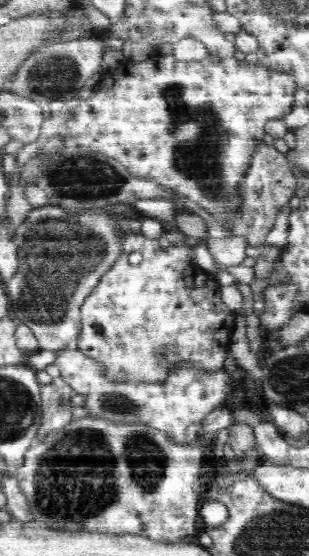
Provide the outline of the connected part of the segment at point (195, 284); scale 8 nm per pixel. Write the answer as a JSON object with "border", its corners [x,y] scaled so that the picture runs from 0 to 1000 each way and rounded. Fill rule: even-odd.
{"border":[[[392,417],[398,453],[385,468],[333,493],[301,525],[275,536],[259,554],[262,594],[246,610],[246,626],[285,644],[324,655],[343,680],[382,687],[534,687],[566,658],[621,658],[660,669],[725,664],[731,637],[748,622],[761,572],[715,541],[715,513],[689,493],[631,478],[625,441],[608,428],[605,442],[550,441],[521,448],[511,430],[447,428],[437,417]],[[450,450],[463,460],[453,480],[417,471],[417,457]]]}

